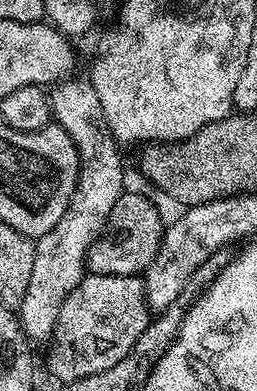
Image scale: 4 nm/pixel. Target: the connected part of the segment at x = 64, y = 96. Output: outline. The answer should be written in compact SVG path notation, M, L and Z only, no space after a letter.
M86 76L74 77L59 81L49 93L54 124L61 126L69 135L69 139L73 139L73 143L77 147L79 174L73 191L73 199L69 199L69 207L65 211L65 215L61 215L61 219L57 223L57 227L53 227L53 231L49 231L35 241L33 276L29 278L29 288L25 290L25 299L19 304L17 310L19 324L22 325L23 332L31 339L36 339L35 337L47 339L52 336L57 323L57 315L61 311L61 303L65 303L68 293L74 291L77 283L81 283L81 279L85 275L87 252L92 241L103 230L109 219L109 211L113 211L113 203L117 203L117 199L125 192L123 157L119 154L121 145L120 142L115 140L111 130L107 128L101 99L97 99L97 91L93 91L90 80Z

